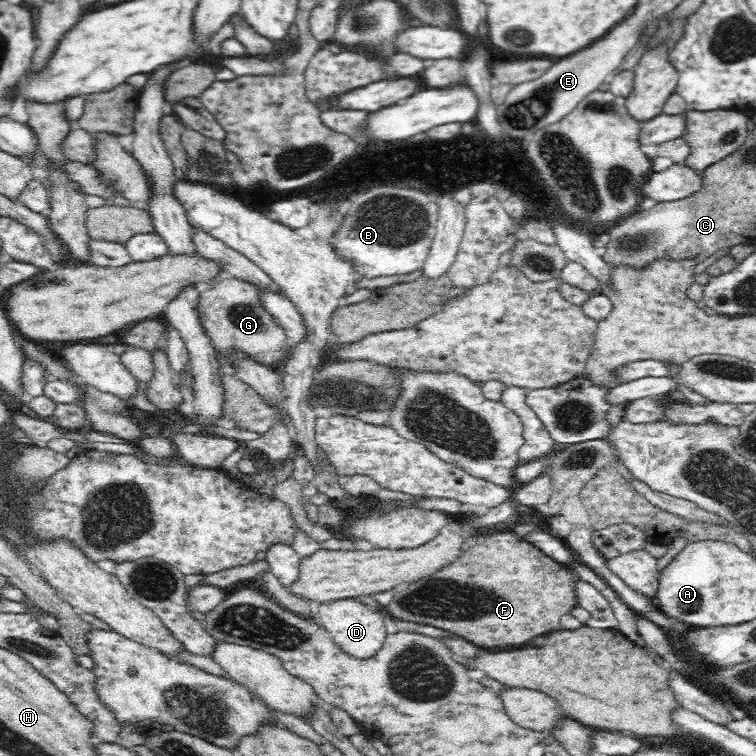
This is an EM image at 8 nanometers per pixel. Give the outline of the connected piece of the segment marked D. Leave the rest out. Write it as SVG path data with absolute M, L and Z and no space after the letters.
M356 597L321 603L317 612L321 626L333 638L333 642L340 646L344 653L351 654L355 658L370 658L382 648L388 635L384 625L385 617L387 617L385 613L372 611Z

